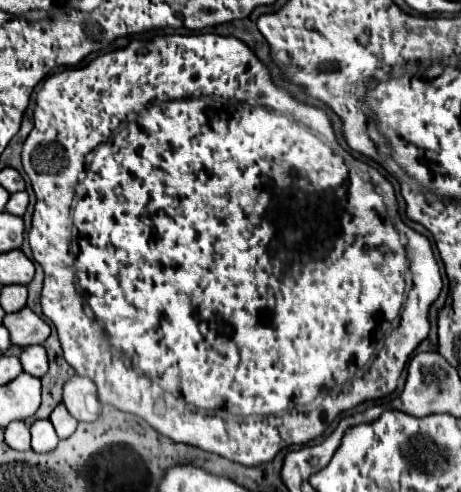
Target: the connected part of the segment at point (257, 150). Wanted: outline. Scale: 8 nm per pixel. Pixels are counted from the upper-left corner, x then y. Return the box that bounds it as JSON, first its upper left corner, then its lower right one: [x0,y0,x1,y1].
[22,34,442,466]

